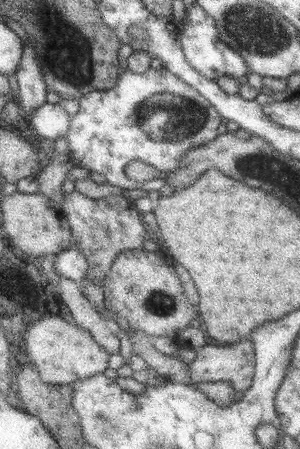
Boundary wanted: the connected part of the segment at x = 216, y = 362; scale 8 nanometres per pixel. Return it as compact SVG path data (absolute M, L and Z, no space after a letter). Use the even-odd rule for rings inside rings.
M251 340L232 345L205 345L196 349L196 357L190 363L190 385L202 382L232 382L236 391L245 393L252 387L256 373L256 351Z

